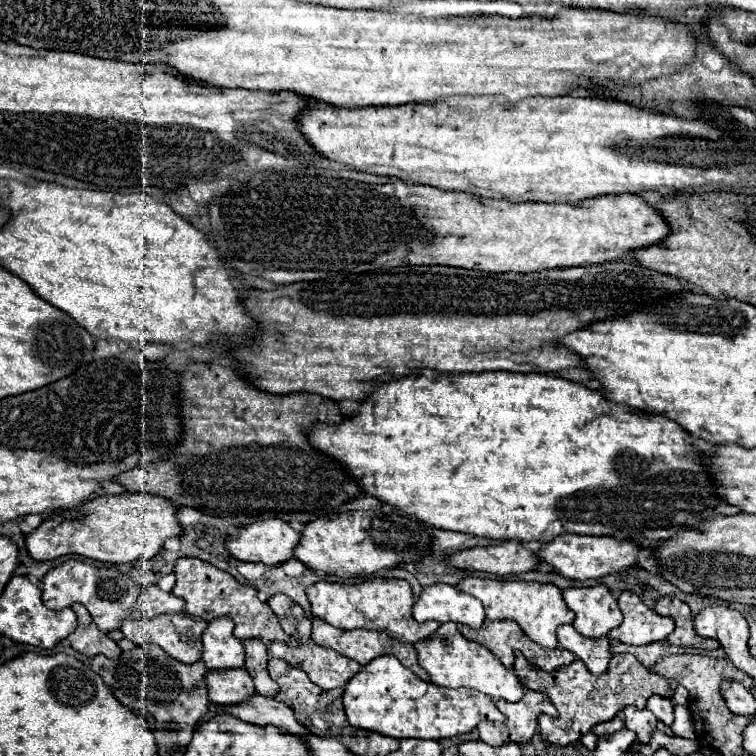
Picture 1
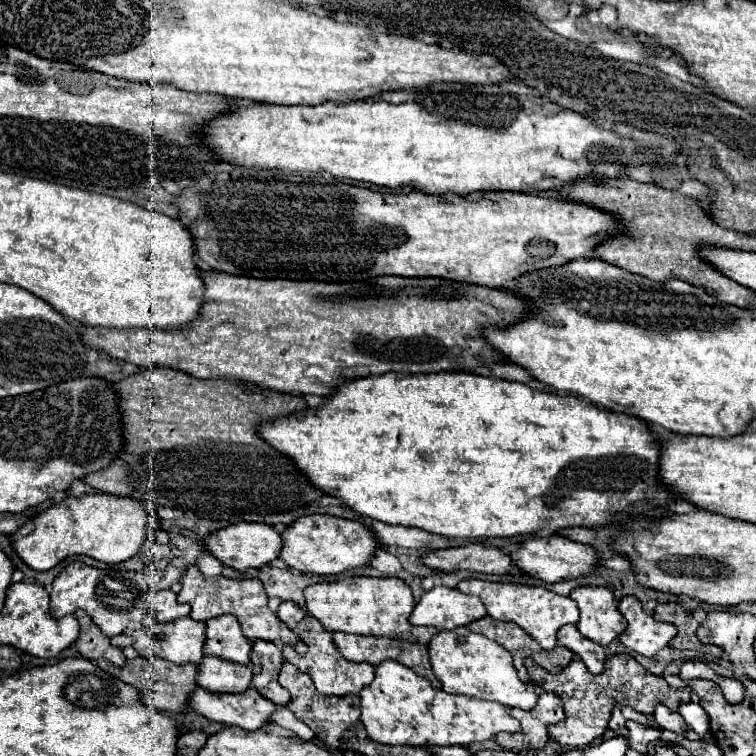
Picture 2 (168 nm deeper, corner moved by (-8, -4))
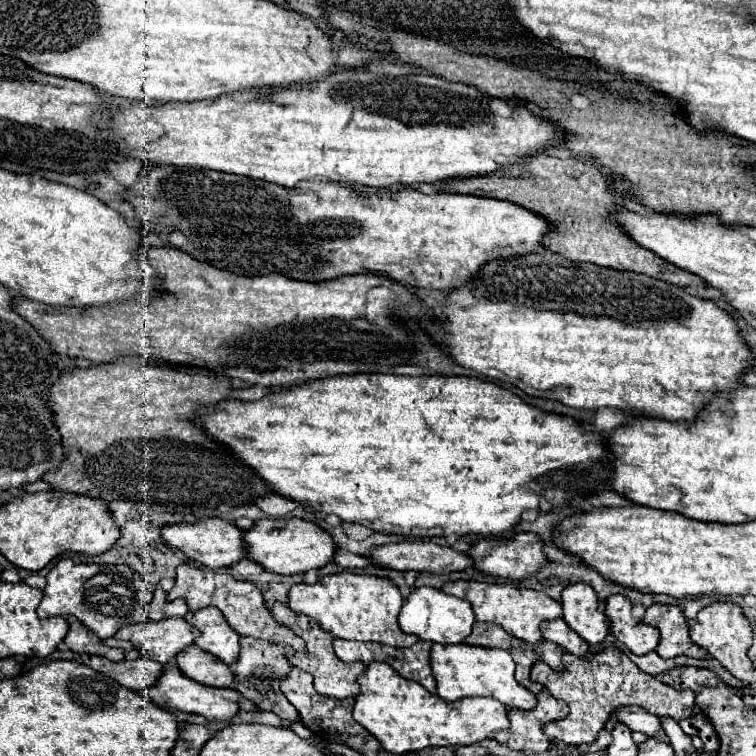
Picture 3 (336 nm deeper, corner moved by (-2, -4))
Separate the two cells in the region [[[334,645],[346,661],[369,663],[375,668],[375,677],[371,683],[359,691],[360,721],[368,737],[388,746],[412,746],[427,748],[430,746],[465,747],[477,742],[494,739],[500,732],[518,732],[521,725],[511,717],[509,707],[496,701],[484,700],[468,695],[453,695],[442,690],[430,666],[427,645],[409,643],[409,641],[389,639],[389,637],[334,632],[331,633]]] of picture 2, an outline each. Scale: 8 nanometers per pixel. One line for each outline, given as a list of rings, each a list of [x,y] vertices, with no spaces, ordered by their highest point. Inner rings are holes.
[[[334,632],[331,633],[334,645],[342,657],[346,661],[356,662],[356,663],[369,663],[373,665],[374,668],[384,660],[393,659],[398,661],[401,665],[410,667],[412,671],[428,679],[428,682],[434,687],[434,689],[441,688],[441,683],[436,679],[434,673],[432,672],[432,667],[430,666],[430,660],[428,655],[427,645],[418,645],[417,643],[409,643],[409,641],[389,639],[389,637],[374,636],[374,635],[360,635],[360,634],[349,634]]]
[[[393,659],[384,660],[375,667],[374,679],[359,691],[359,696],[360,721],[368,737],[388,746],[465,747],[494,739],[497,733],[515,733],[521,728],[517,719],[511,717],[507,705],[434,689],[428,679]]]

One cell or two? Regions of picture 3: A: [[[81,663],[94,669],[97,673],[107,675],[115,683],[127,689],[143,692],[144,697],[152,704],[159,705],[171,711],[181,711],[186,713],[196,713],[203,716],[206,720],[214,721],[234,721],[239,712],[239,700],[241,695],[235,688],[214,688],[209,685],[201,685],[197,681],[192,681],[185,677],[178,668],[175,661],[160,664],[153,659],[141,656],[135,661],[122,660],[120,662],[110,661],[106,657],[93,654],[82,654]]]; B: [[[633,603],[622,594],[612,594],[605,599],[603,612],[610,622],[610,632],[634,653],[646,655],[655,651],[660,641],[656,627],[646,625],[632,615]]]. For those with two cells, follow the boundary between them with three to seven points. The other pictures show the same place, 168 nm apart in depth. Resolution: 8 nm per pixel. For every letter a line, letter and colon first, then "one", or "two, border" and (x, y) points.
A: two, border (163, 664), (161, 672), (143, 692)
B: one

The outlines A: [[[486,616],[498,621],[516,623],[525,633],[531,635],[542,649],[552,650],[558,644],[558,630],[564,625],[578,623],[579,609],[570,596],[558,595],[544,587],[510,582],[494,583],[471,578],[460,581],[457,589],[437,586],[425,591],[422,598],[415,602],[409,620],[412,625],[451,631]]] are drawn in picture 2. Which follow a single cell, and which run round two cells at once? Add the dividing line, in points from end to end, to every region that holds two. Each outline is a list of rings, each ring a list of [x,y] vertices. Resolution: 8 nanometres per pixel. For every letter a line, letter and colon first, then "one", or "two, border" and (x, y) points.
A: two, border (456, 589), (476, 596), (484, 605), (487, 615)

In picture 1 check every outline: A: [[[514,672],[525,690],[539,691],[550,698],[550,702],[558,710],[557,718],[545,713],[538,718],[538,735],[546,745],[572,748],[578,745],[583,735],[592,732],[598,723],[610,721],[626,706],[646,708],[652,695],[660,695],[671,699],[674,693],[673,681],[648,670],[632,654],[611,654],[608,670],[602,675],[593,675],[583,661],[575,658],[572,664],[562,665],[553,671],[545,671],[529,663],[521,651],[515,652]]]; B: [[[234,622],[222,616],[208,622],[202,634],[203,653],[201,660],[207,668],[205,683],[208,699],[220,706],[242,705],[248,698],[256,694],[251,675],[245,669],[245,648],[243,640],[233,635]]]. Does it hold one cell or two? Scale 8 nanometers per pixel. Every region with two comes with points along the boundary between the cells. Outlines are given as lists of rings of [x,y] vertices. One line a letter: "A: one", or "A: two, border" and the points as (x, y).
A: one
B: two, border (244, 667), (225, 669), (207, 670)

